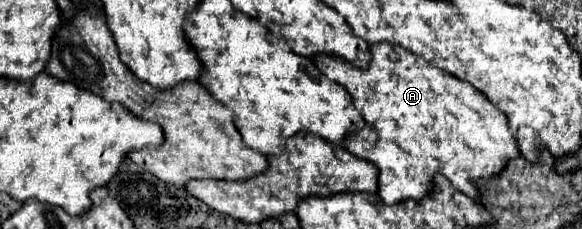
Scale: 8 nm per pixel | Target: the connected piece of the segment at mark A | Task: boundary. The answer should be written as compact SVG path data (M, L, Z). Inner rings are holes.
M371 45L369 49L373 49L373 61L365 65L365 69L353 69L353 65L337 61L337 57L317 57L315 65L321 73L351 93L355 109L365 119L365 127L361 133L349 137L345 149L365 161L371 161L379 169L377 193L383 203L397 205L407 199L421 201L433 191L435 175L447 177L457 191L481 201L481 189L475 185L475 179L497 177L511 159L521 155L519 143L509 129L507 115L497 105L489 103L489 99L471 83L445 73L445 69L431 65L421 55L399 49L399 45Z

